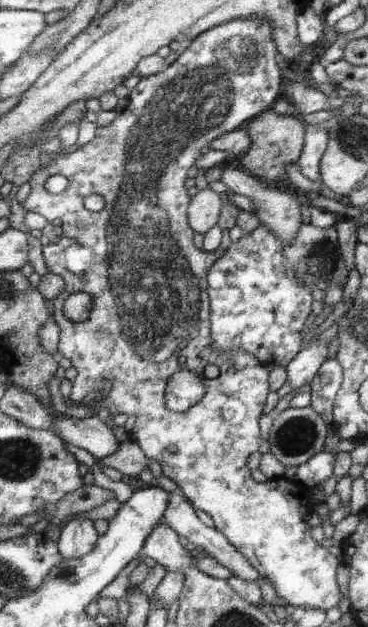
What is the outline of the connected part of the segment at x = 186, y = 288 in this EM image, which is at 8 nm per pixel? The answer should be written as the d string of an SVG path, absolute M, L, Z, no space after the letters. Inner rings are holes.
M238 19L231 20L221 26L211 28L203 34L200 34L192 40L190 46L180 51L178 59L171 64L166 70L158 74L154 74L150 77L144 77L140 80L139 84L131 91L127 97L128 107L122 112L118 113L116 118L110 122L109 125L98 127L95 132L94 138L87 144L81 146L76 151L68 154L56 153L51 154L52 163L48 167L36 171L29 180L31 187L30 194L23 203L24 210L27 212L34 212L42 215L48 221L58 219L62 221L61 227L63 233L61 234L60 240L57 244L49 244L43 246L43 257L45 258L46 266L50 272L61 276L64 279L65 287L64 290L54 299L54 318L60 328L60 336L58 342L58 352L62 356L69 358L74 368L77 369L76 378L74 378L70 399L78 405L93 400L99 402L102 398L101 390L105 380L111 380L110 392L103 396L103 402L106 402L106 408L110 416L116 416L120 414L126 414L127 416L135 415L136 423L134 429L130 433L130 439L136 442L140 446L140 449L144 451L144 455L148 459L156 460L162 467L162 473L170 478L184 493L184 497L188 499L194 508L204 510L206 514L209 514L214 520L215 529L222 532L226 536L228 542L240 552L252 564L256 567L258 574L262 578L266 578L267 581L273 584L275 593L279 598L288 602L290 606L298 607L305 606L305 608L320 608L320 610L327 611L329 608L334 608L340 603L340 594L338 594L338 584L336 584L336 568L340 564L340 560L333 556L326 550L324 546L320 546L312 536L310 536L310 526L308 522L304 520L306 516L306 508L302 504L300 498L280 490L280 488L270 488L268 484L272 481L267 482L256 482L252 476L250 476L250 470L246 466L246 460L250 454L254 454L258 448L260 448L260 428L258 428L258 420L260 416L264 414L264 402L266 402L266 396L270 392L268 388L268 367L263 365L252 353L247 353L243 348L239 348L237 353L234 351L221 351L218 349L210 348L213 342L211 332L211 309L210 309L210 293L208 293L209 282L208 274L213 264L215 264L220 258L223 258L223 254L227 251L227 248L232 244L230 239L229 229L223 229L223 237L221 245L217 248L216 252L209 253L201 248L196 248L193 241L195 231L188 226L188 191L186 190L186 174L188 174L188 168L194 166L194 160L200 156L200 150L204 146L208 146L214 138L218 139L218 136L224 135L226 132L232 132L246 120L252 120L255 116L264 112L264 108L270 108L272 102L278 101L280 96L280 82L282 82L281 70L278 68L278 64L274 62L276 60L276 45L275 41L272 40L271 26L270 23L265 19ZM54 174L62 174L69 180L69 185L66 187L61 194L50 193L44 187L47 178L54 176ZM90 194L100 194L105 198L104 209L98 213L90 213L83 205L84 198L90 196ZM74 244L80 244L80 246L90 247L93 252L93 259L91 260L92 265L89 269L82 273L74 274L68 272L64 263L63 253L68 246L74 246ZM207 364L214 364L220 369L219 375L215 379L203 379L203 383L206 385L205 397L202 398L198 404L192 406L185 412L172 412L166 409L165 402L165 388L171 374L178 372L179 370L191 370L202 375L204 367Z

